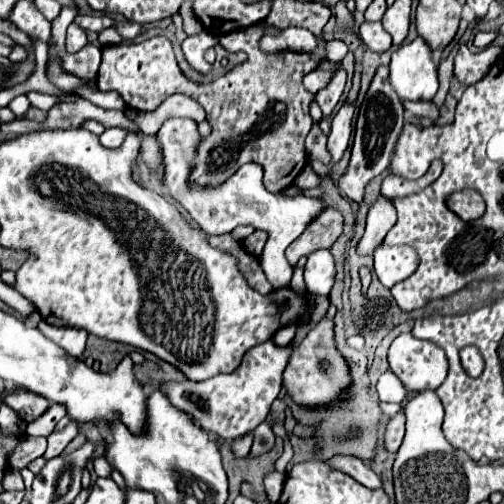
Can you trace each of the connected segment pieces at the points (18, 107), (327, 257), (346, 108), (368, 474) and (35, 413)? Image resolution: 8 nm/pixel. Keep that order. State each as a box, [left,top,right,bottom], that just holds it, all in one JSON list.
[[9,95,31,119],[305,249,335,295],[327,103,355,163],[327,457,383,489],[5,389,51,423]]

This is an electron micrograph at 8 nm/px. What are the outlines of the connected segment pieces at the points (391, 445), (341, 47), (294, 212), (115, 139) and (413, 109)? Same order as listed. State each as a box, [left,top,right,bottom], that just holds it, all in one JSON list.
[[385,392,417,453],[325,39,347,61],[157,117,325,290],[99,127,127,148],[403,101,439,121]]

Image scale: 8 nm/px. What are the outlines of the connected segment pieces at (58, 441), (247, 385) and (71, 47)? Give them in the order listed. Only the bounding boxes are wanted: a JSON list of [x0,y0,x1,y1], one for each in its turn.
[[45,423,79,459],[155,339,291,441],[67,23,87,53]]

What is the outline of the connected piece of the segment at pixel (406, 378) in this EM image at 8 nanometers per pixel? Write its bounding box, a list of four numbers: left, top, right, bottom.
[389,333,449,391]

